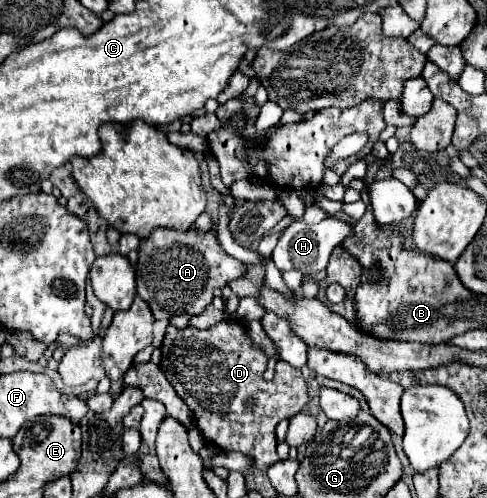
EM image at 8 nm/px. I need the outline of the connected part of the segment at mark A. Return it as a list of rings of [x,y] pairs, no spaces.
[[[155,229],[139,249],[137,295],[147,301],[155,319],[171,319],[181,313],[195,317],[211,305],[215,289],[243,275],[245,265],[221,249],[215,231],[199,233],[197,229],[189,229],[177,233],[173,229]]]

